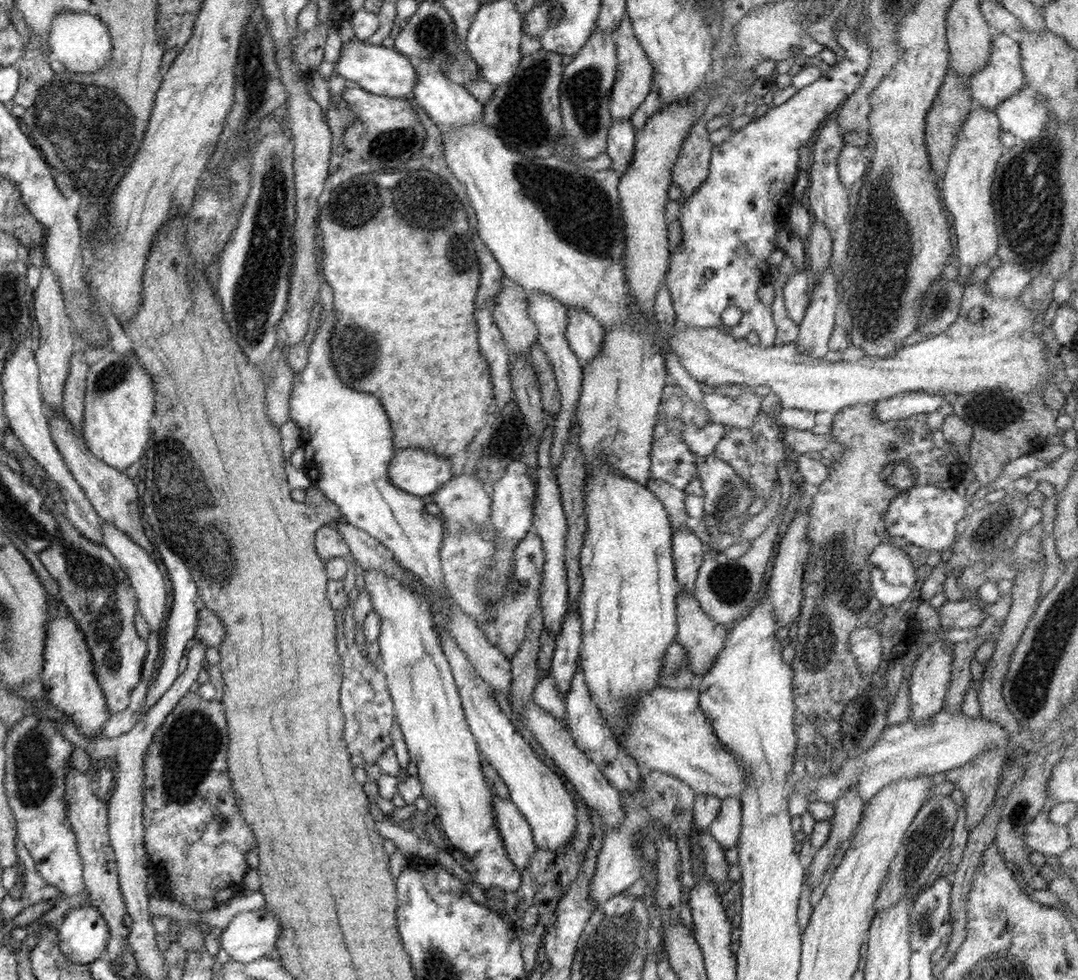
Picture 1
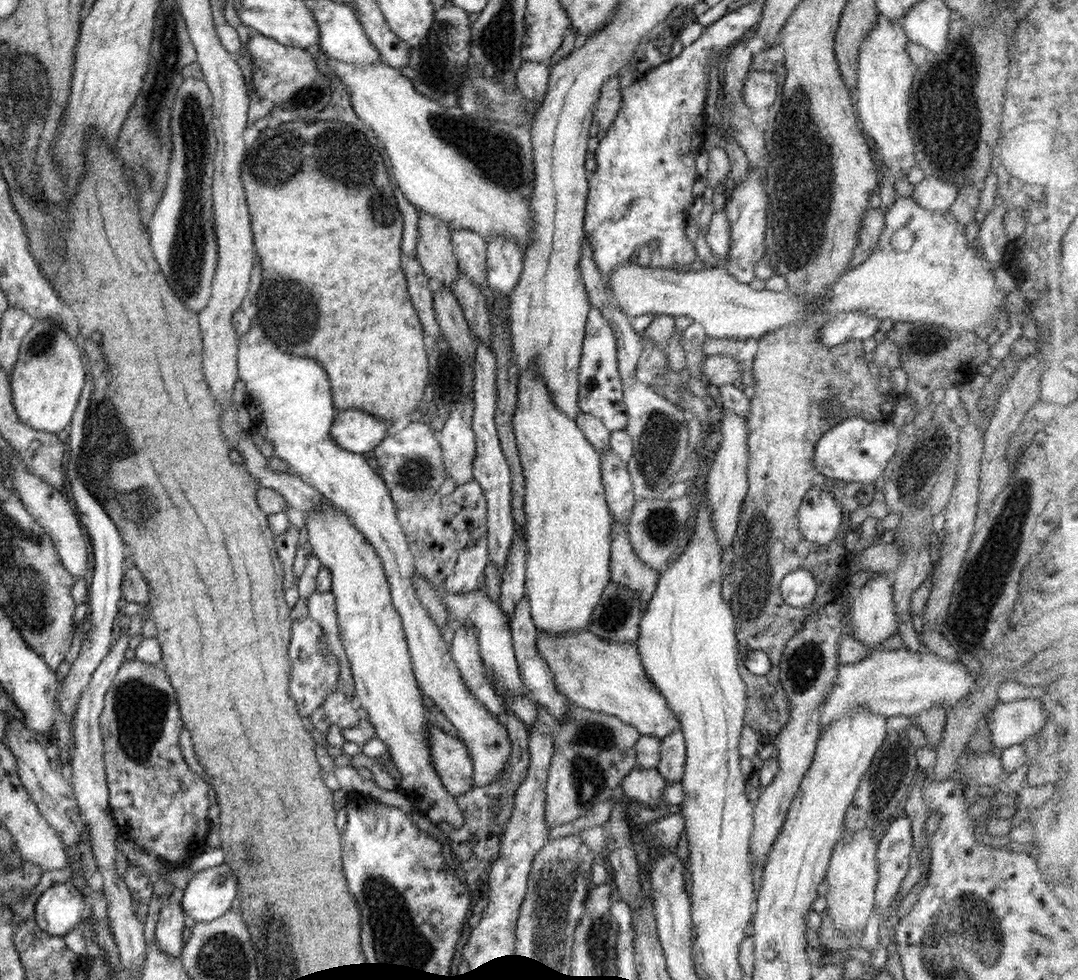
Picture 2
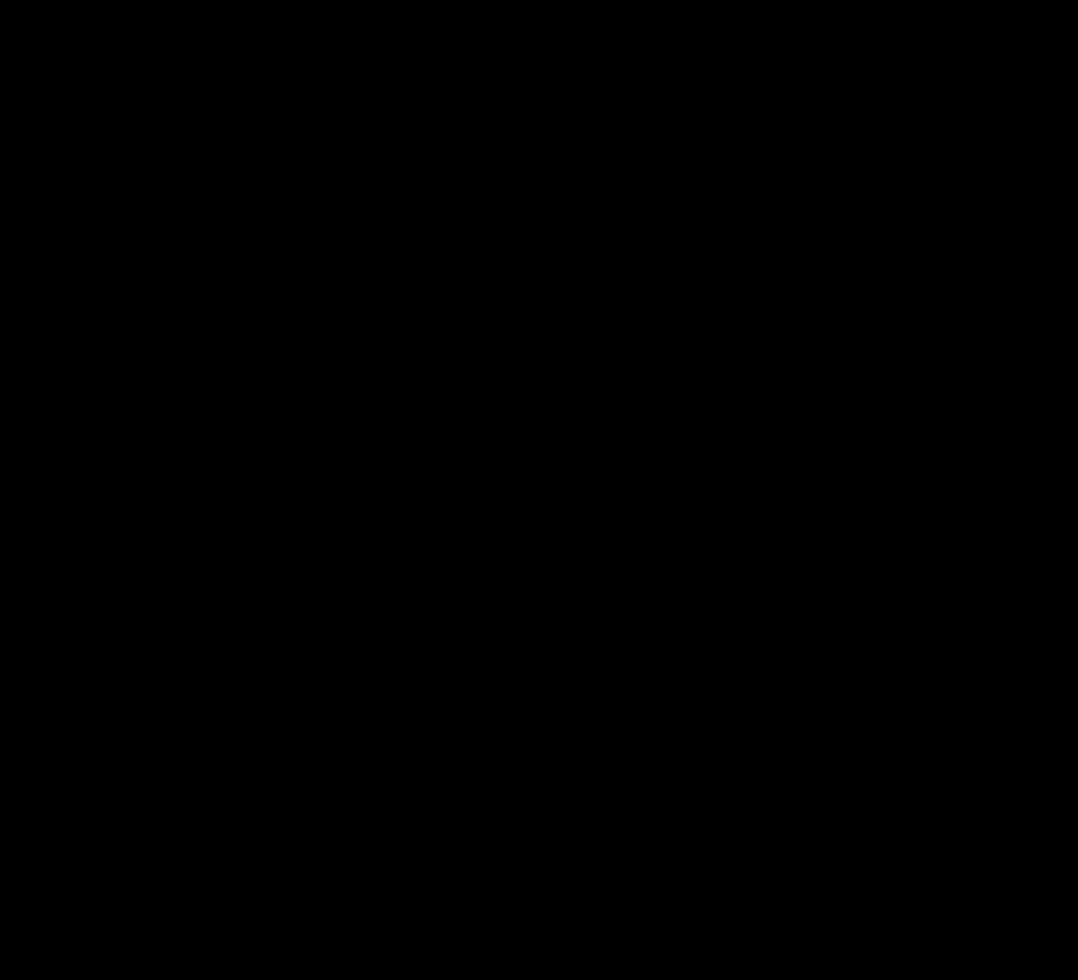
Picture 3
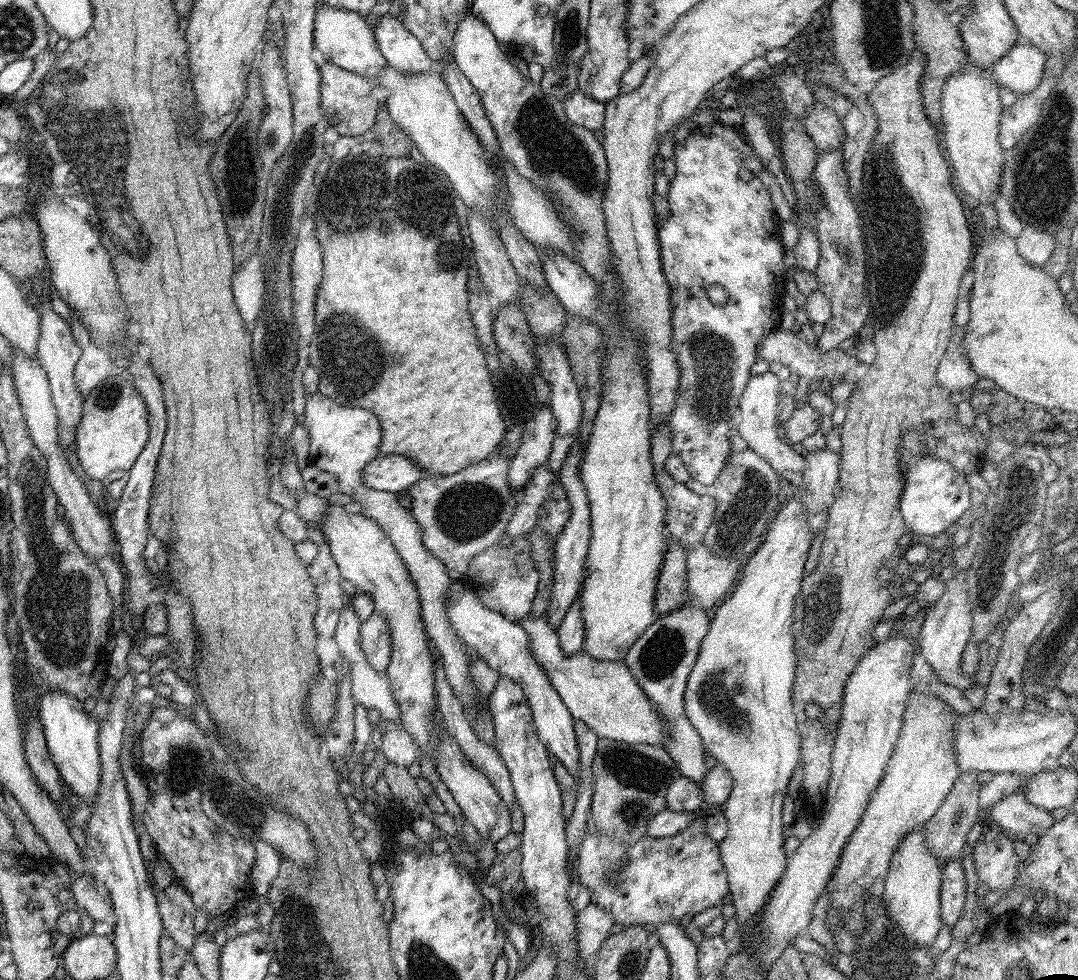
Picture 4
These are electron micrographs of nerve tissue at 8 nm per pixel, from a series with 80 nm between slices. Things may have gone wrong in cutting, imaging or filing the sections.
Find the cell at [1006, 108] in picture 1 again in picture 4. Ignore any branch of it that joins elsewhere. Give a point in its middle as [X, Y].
[1021, 69]

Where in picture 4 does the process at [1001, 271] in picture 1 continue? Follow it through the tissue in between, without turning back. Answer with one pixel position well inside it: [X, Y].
[1035, 245]

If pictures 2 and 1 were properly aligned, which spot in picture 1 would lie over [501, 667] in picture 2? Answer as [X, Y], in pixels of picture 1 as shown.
[555, 721]

